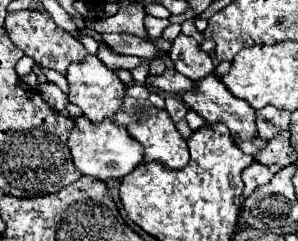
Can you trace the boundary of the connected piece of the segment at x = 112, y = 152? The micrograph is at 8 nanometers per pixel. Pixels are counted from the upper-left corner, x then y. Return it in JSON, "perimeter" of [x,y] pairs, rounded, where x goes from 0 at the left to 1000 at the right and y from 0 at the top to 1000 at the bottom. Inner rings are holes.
{"perimeter":[[[282,477],[262,485],[255,527],[242,535],[242,552],[228,568],[228,610],[235,610],[255,701],[275,726],[309,726],[309,734],[336,743],[342,759],[376,751],[376,743],[409,743],[483,660],[477,602],[463,585],[450,585],[423,552],[423,535],[396,527],[376,494],[356,494],[336,519],[315,519],[295,485],[282,485]]]}

